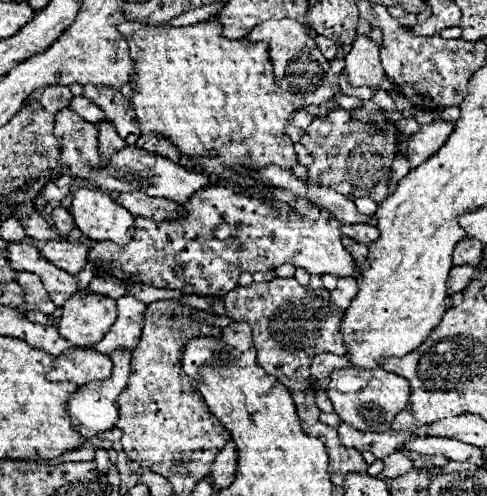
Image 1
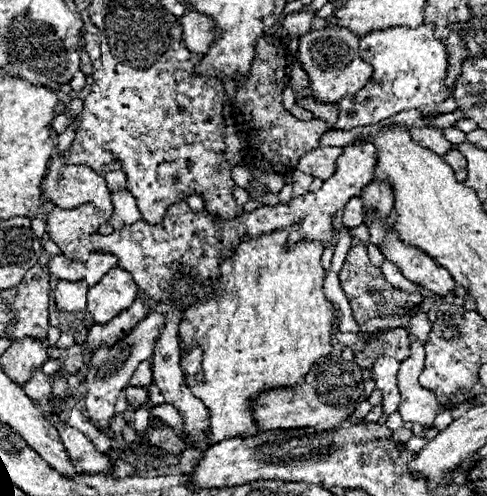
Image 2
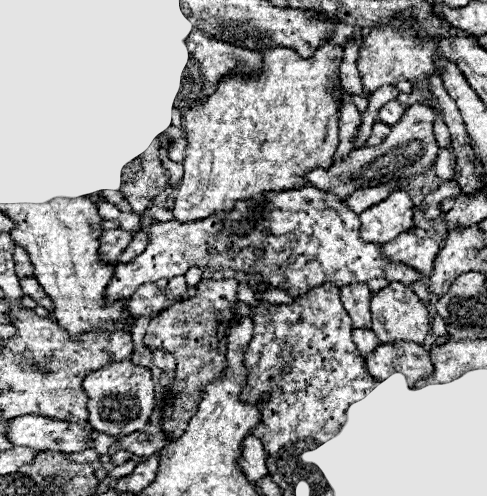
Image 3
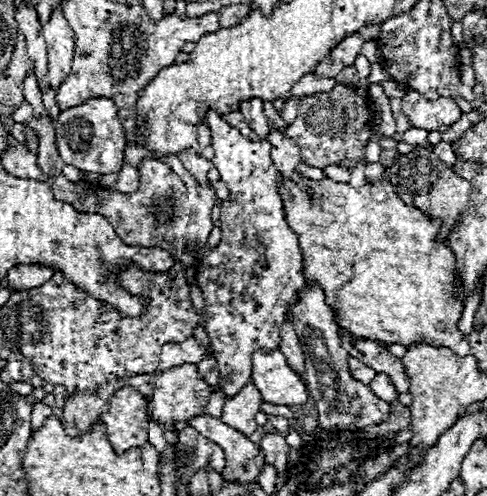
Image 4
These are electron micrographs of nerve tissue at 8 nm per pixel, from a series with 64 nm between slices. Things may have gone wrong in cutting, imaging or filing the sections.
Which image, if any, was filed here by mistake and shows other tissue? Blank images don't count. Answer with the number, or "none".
none

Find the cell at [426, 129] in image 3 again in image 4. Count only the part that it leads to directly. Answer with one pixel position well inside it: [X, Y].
[342, 403]

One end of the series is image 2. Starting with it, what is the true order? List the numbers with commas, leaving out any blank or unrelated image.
2, 3, 4, 1

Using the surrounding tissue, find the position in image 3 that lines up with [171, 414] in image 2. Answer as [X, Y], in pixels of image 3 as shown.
[355, 89]

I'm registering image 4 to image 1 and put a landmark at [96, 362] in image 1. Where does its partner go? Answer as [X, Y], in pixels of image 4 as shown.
[130, 407]

